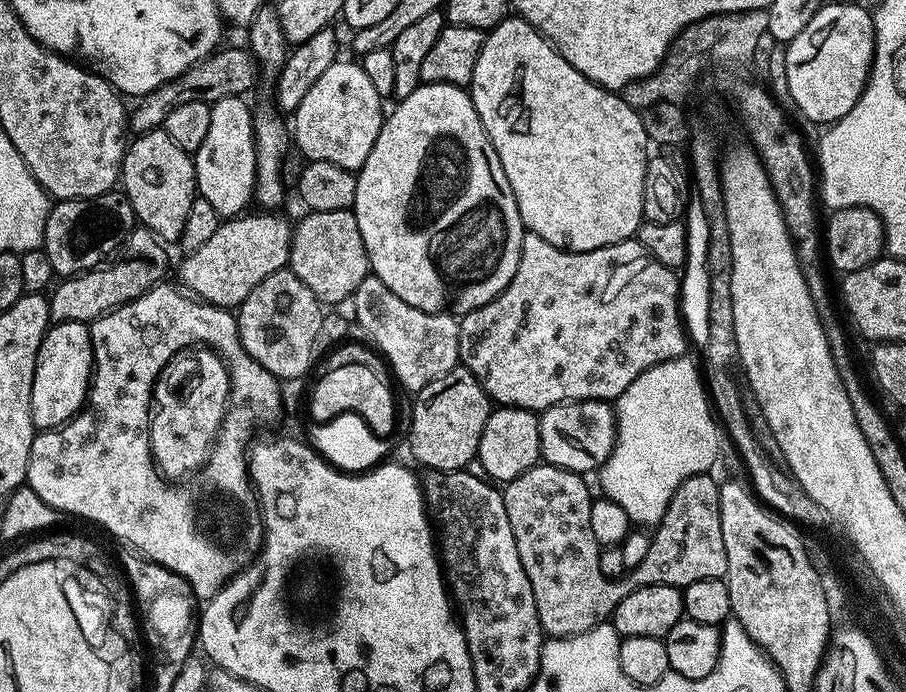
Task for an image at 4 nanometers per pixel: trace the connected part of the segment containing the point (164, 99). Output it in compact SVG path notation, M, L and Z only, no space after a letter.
M247 47L227 48L219 50L199 60L188 72L184 72L178 78L158 86L150 94L139 97L135 101L136 109L131 109L126 124L133 133L155 132L163 125L164 120L170 114L170 110L178 110L178 106L186 106L186 102L206 102L214 105L222 98L231 96L247 97L248 91L256 84L256 72L258 76L258 65L251 51Z

